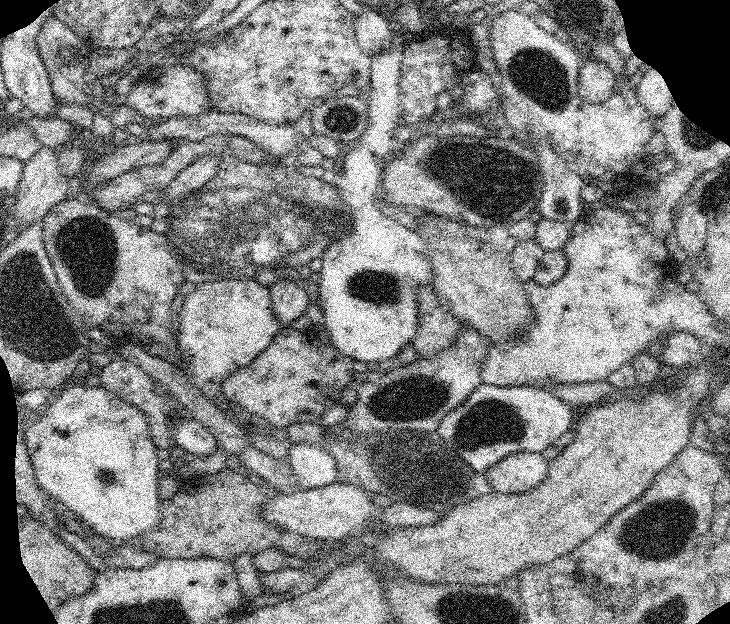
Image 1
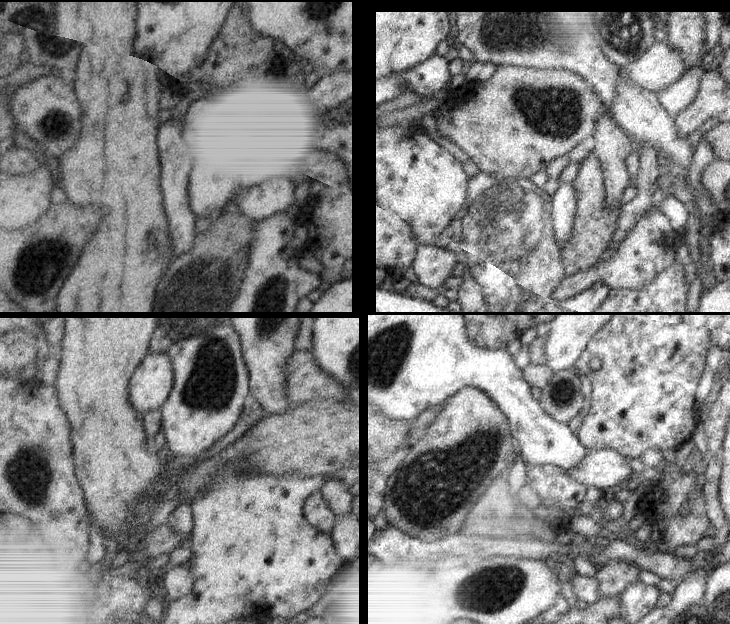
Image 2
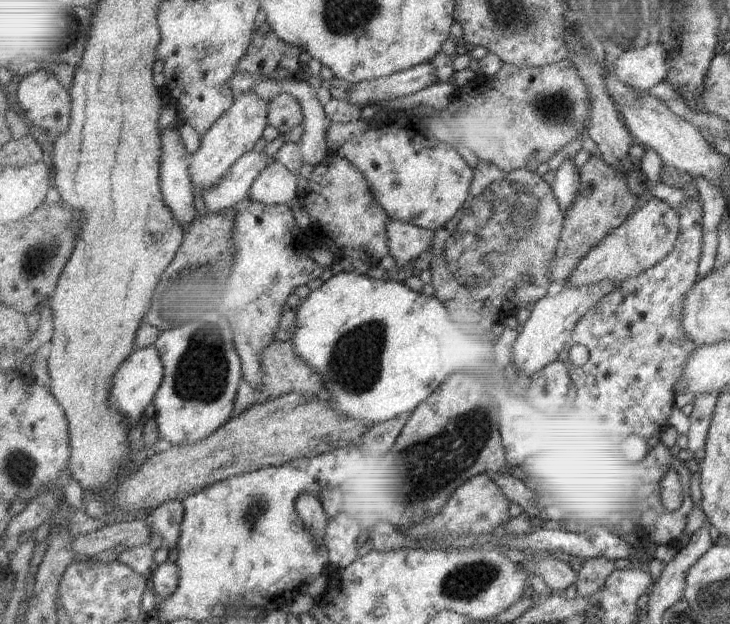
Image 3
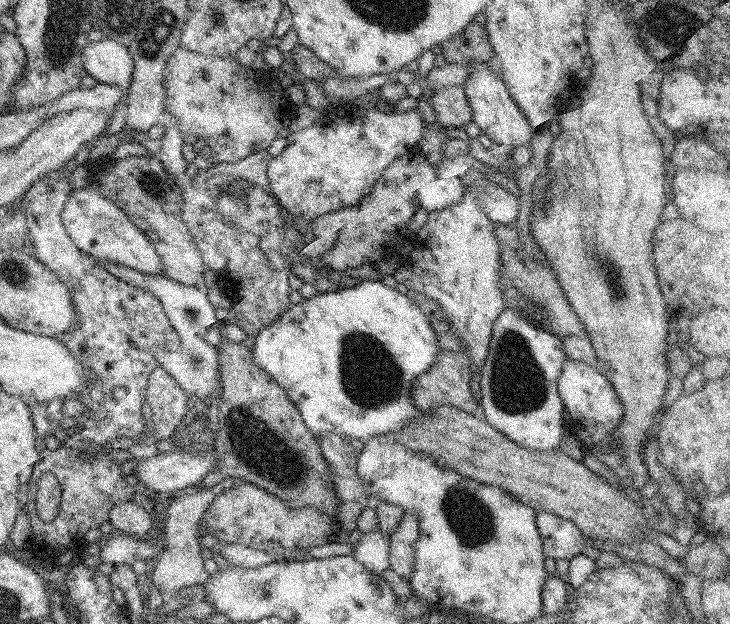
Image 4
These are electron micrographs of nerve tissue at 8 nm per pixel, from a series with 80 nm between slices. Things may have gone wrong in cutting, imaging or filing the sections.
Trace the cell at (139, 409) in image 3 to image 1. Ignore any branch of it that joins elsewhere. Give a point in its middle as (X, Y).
(517, 471)

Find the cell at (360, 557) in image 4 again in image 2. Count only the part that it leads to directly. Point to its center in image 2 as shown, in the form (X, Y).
(349, 532)

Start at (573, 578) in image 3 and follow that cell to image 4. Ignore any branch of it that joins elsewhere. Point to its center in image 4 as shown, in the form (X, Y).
(180, 565)

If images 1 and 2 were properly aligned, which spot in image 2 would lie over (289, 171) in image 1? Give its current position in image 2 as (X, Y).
(541, 326)

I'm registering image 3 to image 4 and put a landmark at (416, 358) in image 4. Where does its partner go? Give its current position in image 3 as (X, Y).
(302, 351)

